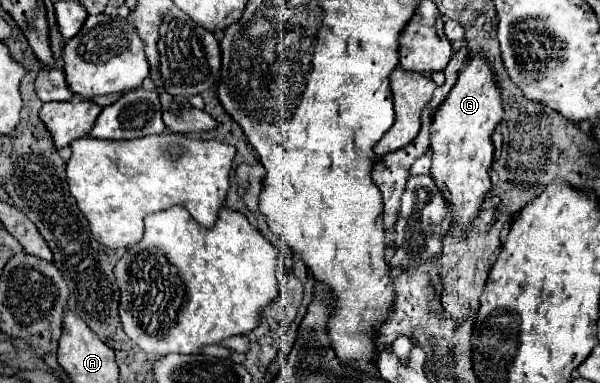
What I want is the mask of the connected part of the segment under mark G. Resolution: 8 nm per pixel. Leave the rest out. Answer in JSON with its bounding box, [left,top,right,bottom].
[431,54,503,226]

